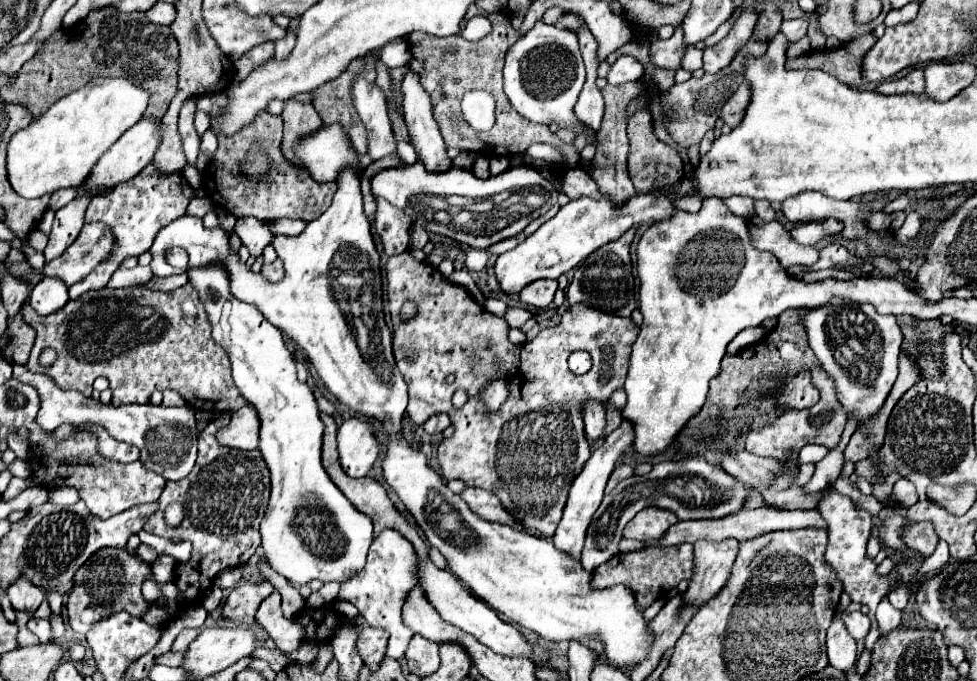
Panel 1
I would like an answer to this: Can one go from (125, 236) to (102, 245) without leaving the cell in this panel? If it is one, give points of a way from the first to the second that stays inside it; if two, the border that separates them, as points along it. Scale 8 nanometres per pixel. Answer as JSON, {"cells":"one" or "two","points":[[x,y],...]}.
{"cells":"two","points":[[92,271],[96,270],[105,260],[108,260],[109,256],[113,255],[116,237],[114,237],[112,228],[105,226],[104,222],[86,223]]}

